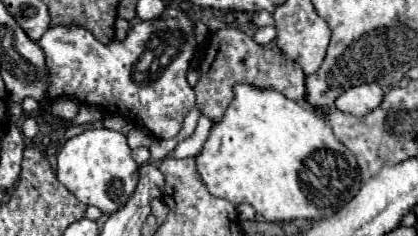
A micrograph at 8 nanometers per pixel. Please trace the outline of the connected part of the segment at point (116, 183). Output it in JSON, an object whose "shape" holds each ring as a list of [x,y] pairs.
{"shape":[[[91,128],[63,144],[57,156],[57,178],[87,206],[97,206],[105,214],[113,214],[131,198],[139,180],[139,166],[131,158],[131,148],[121,132]]]}

